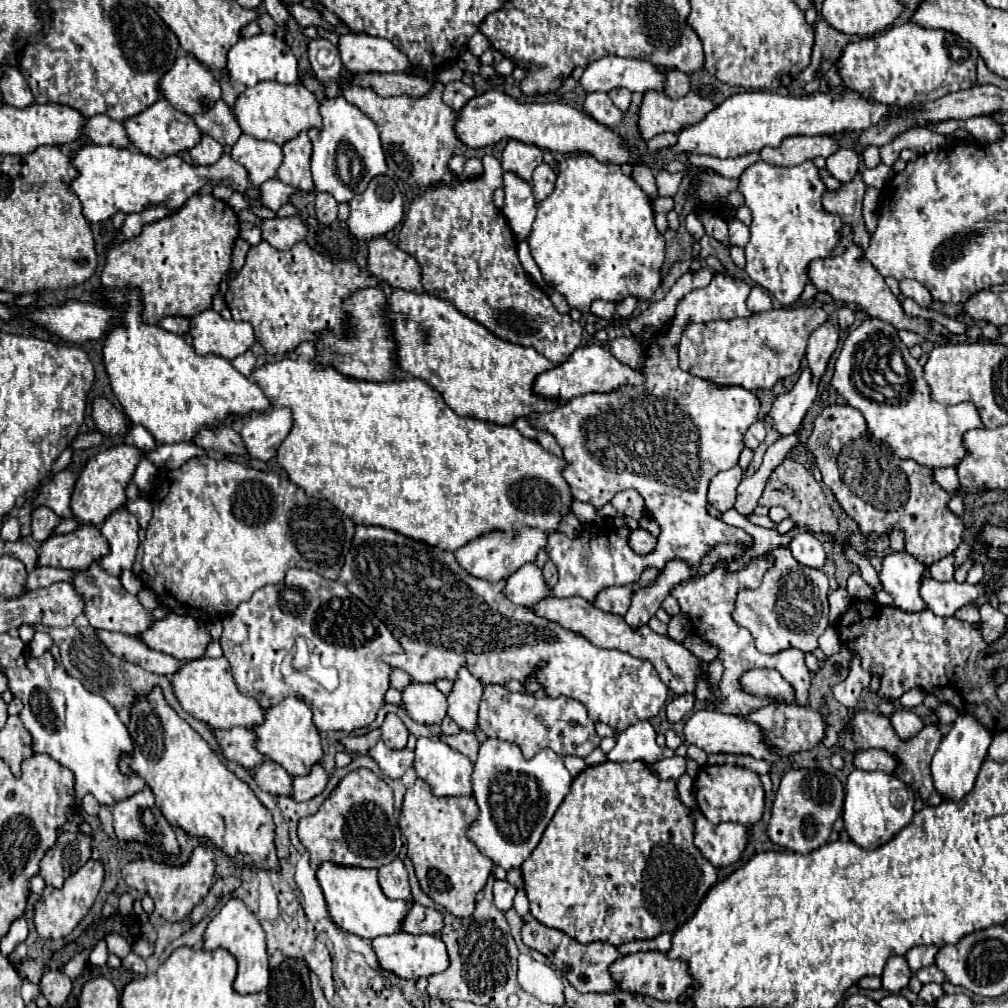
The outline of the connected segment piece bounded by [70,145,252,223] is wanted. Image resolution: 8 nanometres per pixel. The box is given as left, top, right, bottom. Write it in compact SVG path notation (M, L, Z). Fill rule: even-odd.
M84 145L70 157L70 163L78 171L78 175L70 181L70 191L80 199L82 215L90 223L106 221L116 211L140 213L152 205L164 205L170 211L176 211L192 195L196 195L206 183L230 185L232 191L252 189L245 168L226 153L214 165L202 167L186 163L180 155L154 159L140 153L136 147L120 149L112 145ZM230 161L232 161L232 181L230 181Z

